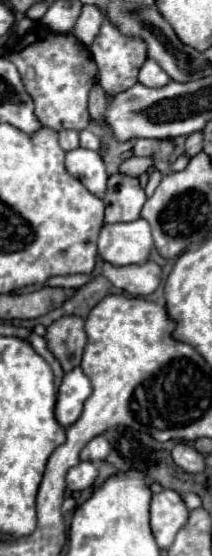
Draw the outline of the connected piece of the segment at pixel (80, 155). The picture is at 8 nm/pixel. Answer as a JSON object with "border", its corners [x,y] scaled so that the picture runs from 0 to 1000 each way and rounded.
{"border":[[[387,264],[311,275],[311,308],[349,315],[434,351],[491,354],[500,347],[500,300],[453,272],[406,272]]]}

